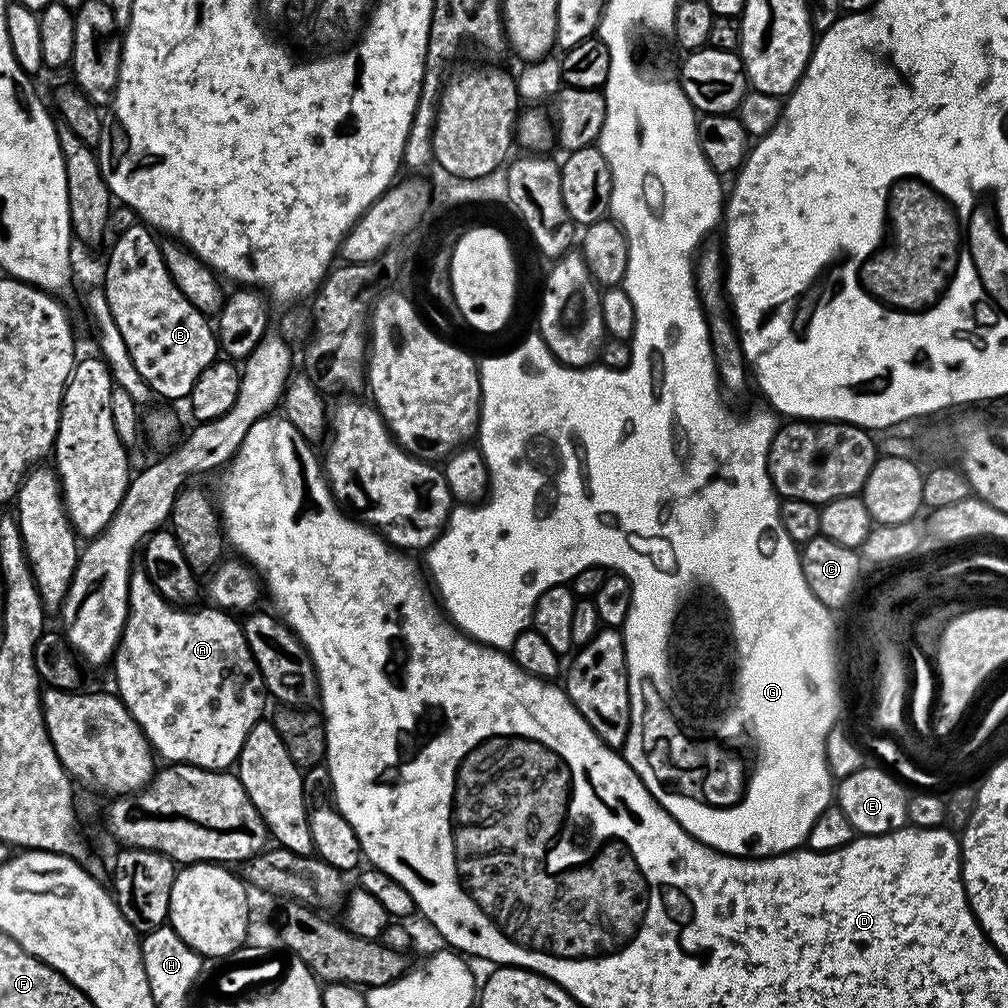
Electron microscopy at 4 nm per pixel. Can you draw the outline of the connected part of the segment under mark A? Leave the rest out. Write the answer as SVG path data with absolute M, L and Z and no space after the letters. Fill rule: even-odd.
M140 570L133 571L128 581L128 617L124 632L120 635L120 647L116 649L116 688L125 709L131 713L136 725L144 731L153 753L164 762L192 764L195 768L228 770L239 761L240 751L250 730L265 715L263 683L244 684L240 688L240 704L216 704L224 692L228 675L237 668L242 675L253 675L254 661L248 649L243 627L235 624L227 611L215 606L187 612L175 608L169 597L163 596L155 583Z

